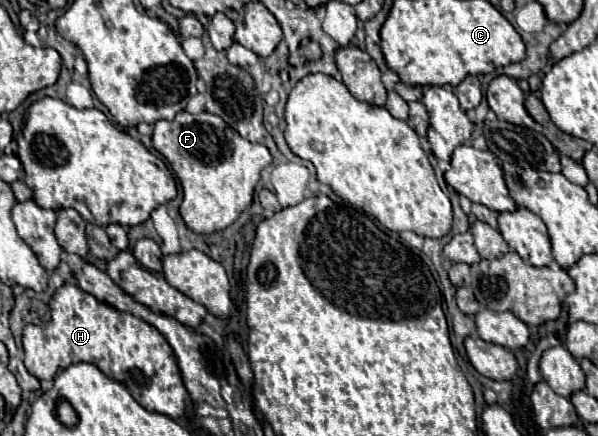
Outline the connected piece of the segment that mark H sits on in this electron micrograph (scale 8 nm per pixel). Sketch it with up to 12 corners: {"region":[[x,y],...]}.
{"region":[[73,282],[22,333],[35,378],[91,362],[145,410],[185,412],[155,326]]}

